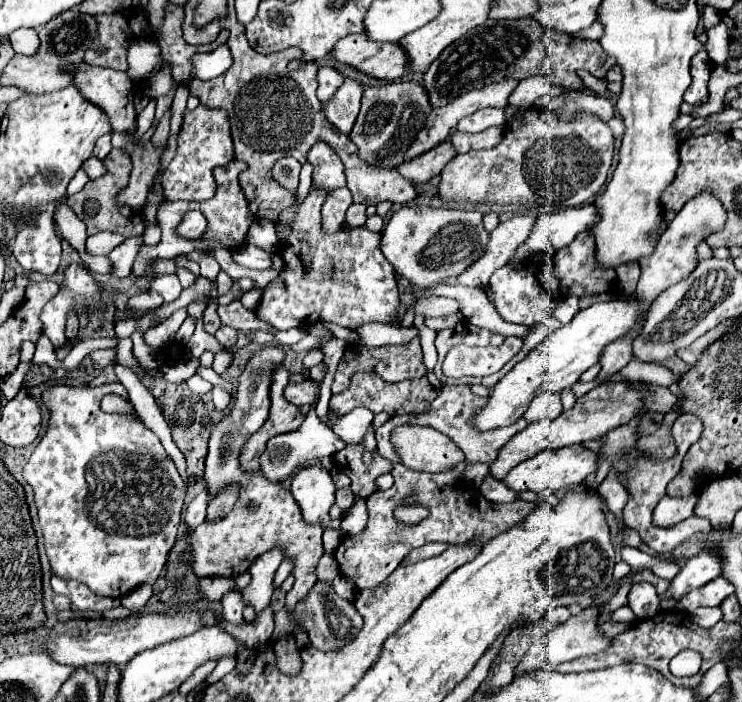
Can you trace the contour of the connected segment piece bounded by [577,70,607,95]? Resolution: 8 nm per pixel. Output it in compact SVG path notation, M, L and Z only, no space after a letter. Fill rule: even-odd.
M585 70L577 72L578 76L581 76L584 84L590 88L595 94L603 95L607 90L607 82L604 79L598 79Z

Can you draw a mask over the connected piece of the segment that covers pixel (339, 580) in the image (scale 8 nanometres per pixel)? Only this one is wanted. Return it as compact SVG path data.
M337 576L335 580L333 580L333 586L335 586L335 592L341 596L341 598L345 598L345 600L353 600L355 598L355 584L347 578L347 576Z

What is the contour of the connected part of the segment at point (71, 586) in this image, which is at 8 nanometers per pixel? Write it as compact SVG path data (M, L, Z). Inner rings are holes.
M57 576L51 578L51 588L57 594L63 594L71 600L71 604L83 612L95 612L95 614L103 614L105 610L117 608L119 600L113 598L101 598L97 594L93 594L87 586L83 586L81 582L75 580L61 580Z

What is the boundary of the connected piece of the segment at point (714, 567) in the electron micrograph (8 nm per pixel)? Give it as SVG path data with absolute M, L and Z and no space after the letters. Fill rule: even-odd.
M701 552L699 556L687 560L687 564L671 580L671 586L667 588L665 594L661 594L661 598L681 600L685 594L715 580L719 574L721 574L719 554L717 552Z

